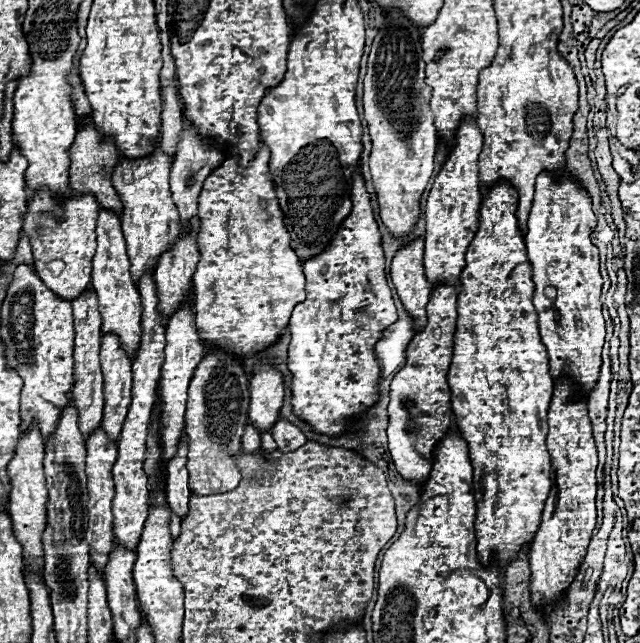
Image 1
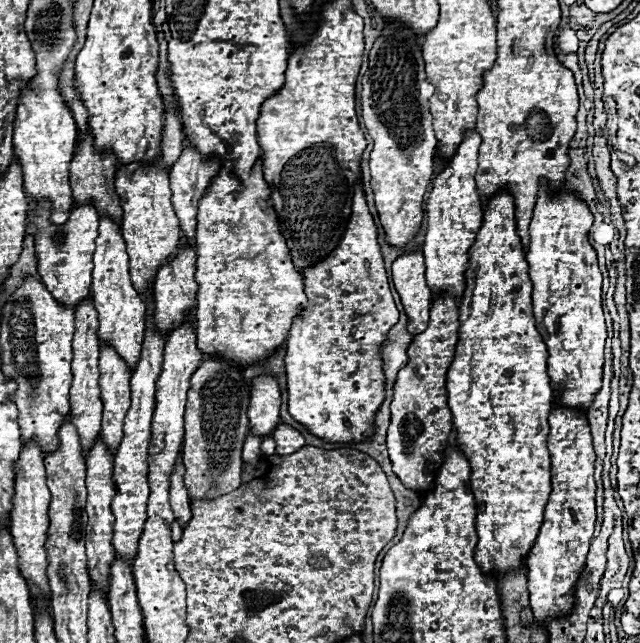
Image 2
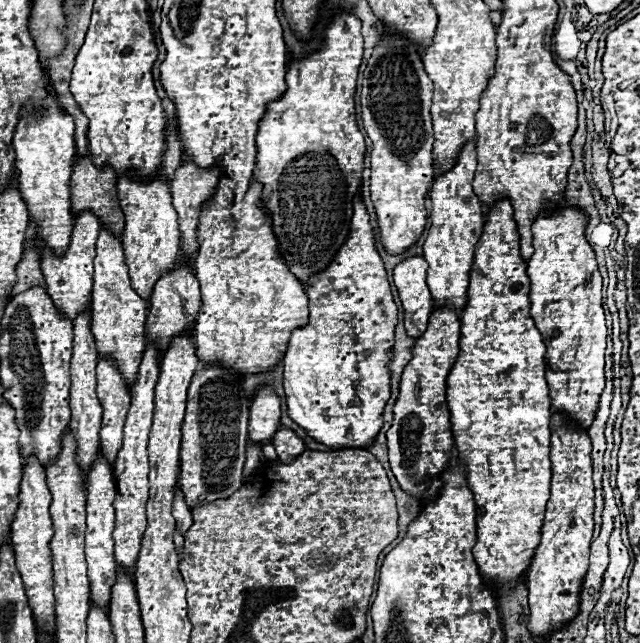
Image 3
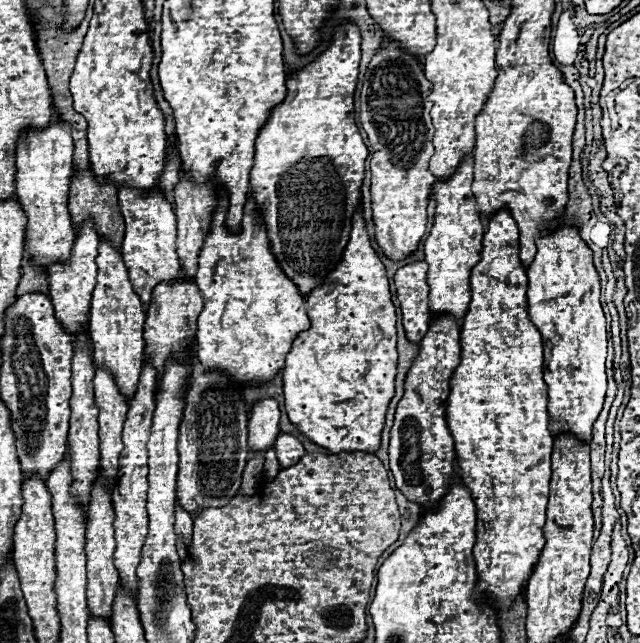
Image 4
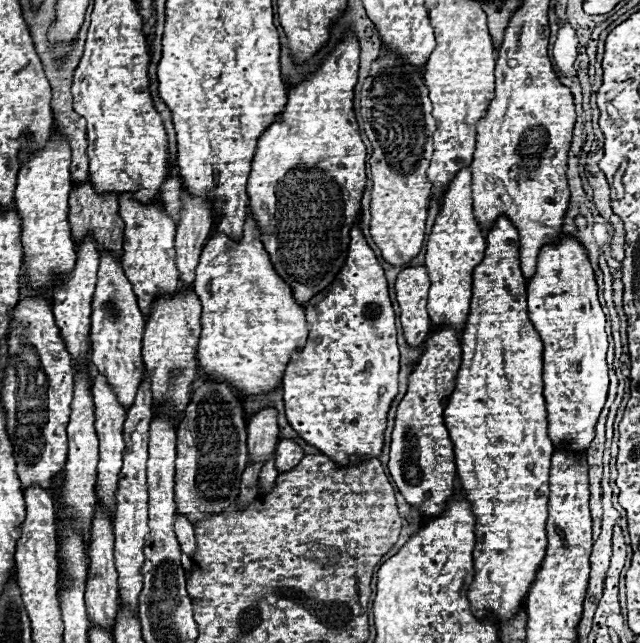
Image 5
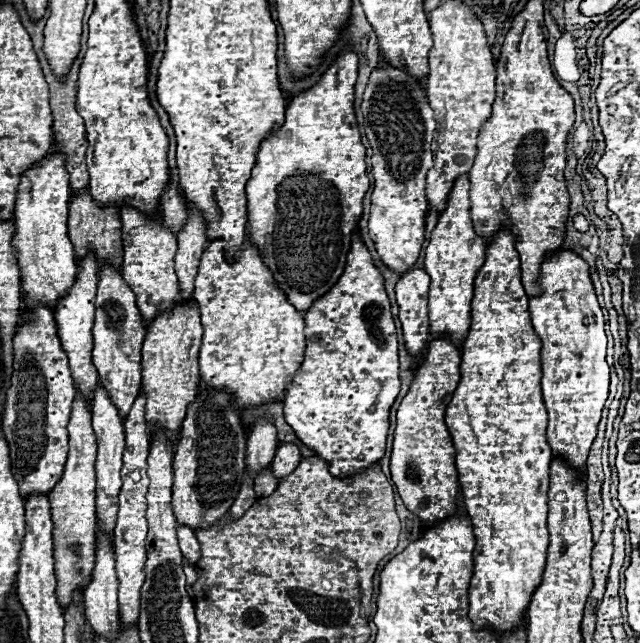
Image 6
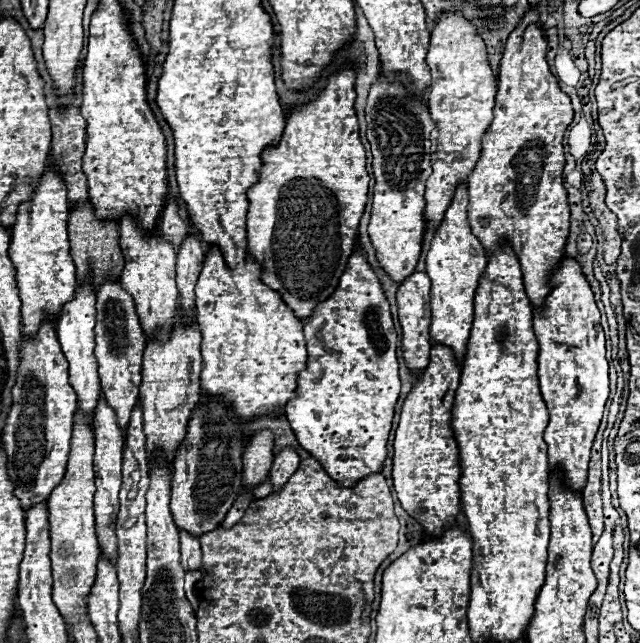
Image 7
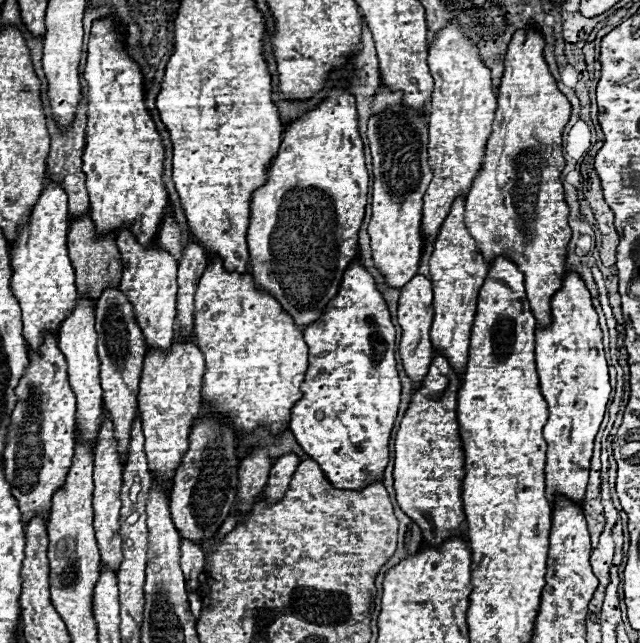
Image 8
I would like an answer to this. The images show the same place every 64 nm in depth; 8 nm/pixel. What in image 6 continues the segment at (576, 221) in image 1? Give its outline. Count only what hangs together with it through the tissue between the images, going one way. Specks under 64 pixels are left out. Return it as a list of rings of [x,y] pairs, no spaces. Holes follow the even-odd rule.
[[[558,250],[542,264],[538,280],[542,294],[530,298],[530,316],[534,332],[542,340],[542,396],[548,408],[548,430],[546,440],[552,448],[552,456],[566,460],[576,472],[586,472],[586,458],[596,438],[596,428],[602,416],[604,402],[608,398],[610,366],[606,364],[606,334],[604,316],[596,300],[596,292],[588,274],[588,264],[570,250]]]

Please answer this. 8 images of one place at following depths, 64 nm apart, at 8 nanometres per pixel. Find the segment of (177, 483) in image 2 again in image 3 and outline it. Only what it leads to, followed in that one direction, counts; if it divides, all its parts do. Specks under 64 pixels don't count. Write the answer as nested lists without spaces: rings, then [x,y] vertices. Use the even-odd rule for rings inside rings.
[[[176,488],[176,496],[174,496],[174,510],[172,510],[174,518],[176,518],[176,530],[184,536],[192,524],[192,512],[190,508],[186,506],[184,502],[184,496],[182,496],[182,490]]]

